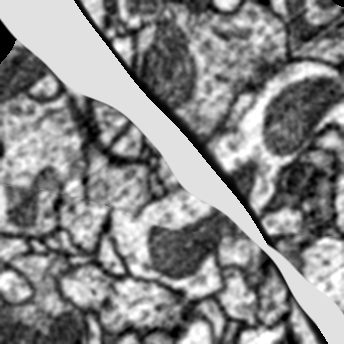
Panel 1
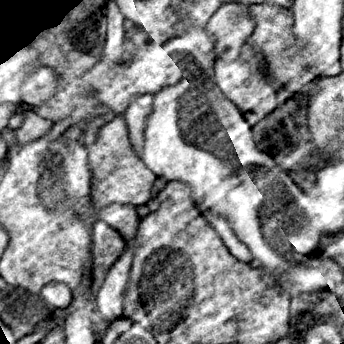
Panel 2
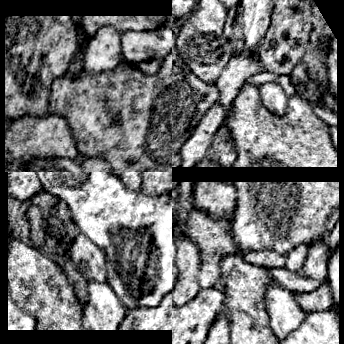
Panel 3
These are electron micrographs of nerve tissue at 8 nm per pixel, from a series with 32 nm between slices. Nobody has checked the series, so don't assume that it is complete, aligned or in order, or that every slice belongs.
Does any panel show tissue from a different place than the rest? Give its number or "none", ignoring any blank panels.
none

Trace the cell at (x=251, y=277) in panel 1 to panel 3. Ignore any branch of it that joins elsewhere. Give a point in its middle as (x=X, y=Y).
(x=87, y=257)

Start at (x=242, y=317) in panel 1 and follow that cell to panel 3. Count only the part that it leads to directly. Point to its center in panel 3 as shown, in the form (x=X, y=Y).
(x=105, y=307)

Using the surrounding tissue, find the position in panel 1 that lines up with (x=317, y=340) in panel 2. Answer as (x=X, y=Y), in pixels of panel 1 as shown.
(x=316, y=9)

